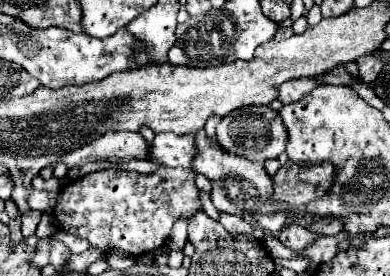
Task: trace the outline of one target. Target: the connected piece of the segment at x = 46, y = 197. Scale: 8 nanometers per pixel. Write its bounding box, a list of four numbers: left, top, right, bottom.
[28,187,58,211]

